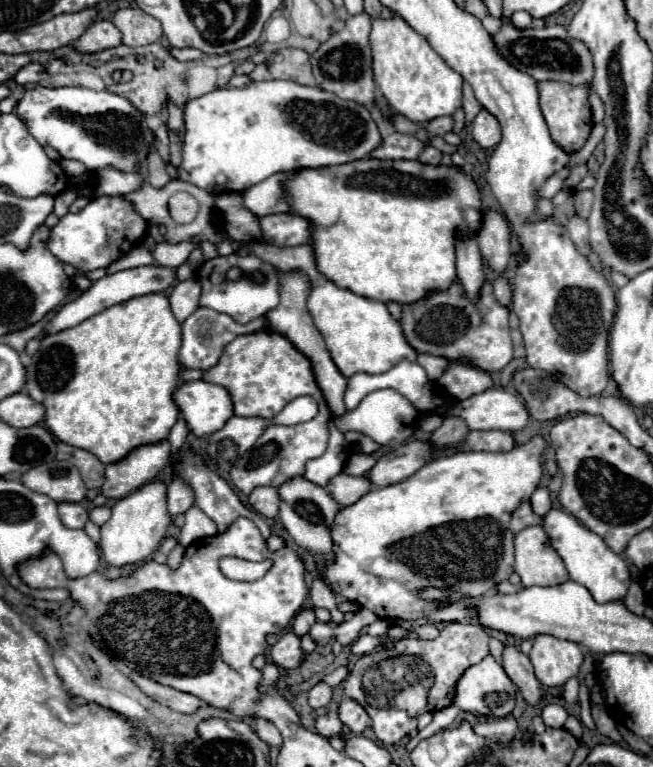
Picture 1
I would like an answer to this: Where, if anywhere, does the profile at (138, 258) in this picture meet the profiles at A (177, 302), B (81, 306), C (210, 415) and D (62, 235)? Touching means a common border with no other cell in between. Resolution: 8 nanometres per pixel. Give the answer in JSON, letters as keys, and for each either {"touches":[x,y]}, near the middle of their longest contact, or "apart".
{"A":"apart","B":{"touches":[132,267]},"C":"apart","D":{"touches":[124,254]}}

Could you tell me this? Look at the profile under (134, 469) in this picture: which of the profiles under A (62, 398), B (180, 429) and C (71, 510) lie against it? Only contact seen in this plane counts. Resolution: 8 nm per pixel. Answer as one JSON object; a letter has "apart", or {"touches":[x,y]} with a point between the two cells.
{"A":{"touches":[134,449]},"B":{"touches":[169,446]},"C":"apart"}

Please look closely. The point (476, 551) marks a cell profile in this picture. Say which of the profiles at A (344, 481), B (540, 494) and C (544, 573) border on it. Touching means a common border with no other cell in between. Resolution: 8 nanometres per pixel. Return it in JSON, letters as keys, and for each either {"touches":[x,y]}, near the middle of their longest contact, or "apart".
{"A":{"touches":[357,499]},"B":{"touches":[534,490]},"C":{"touches":[513,553]}}

